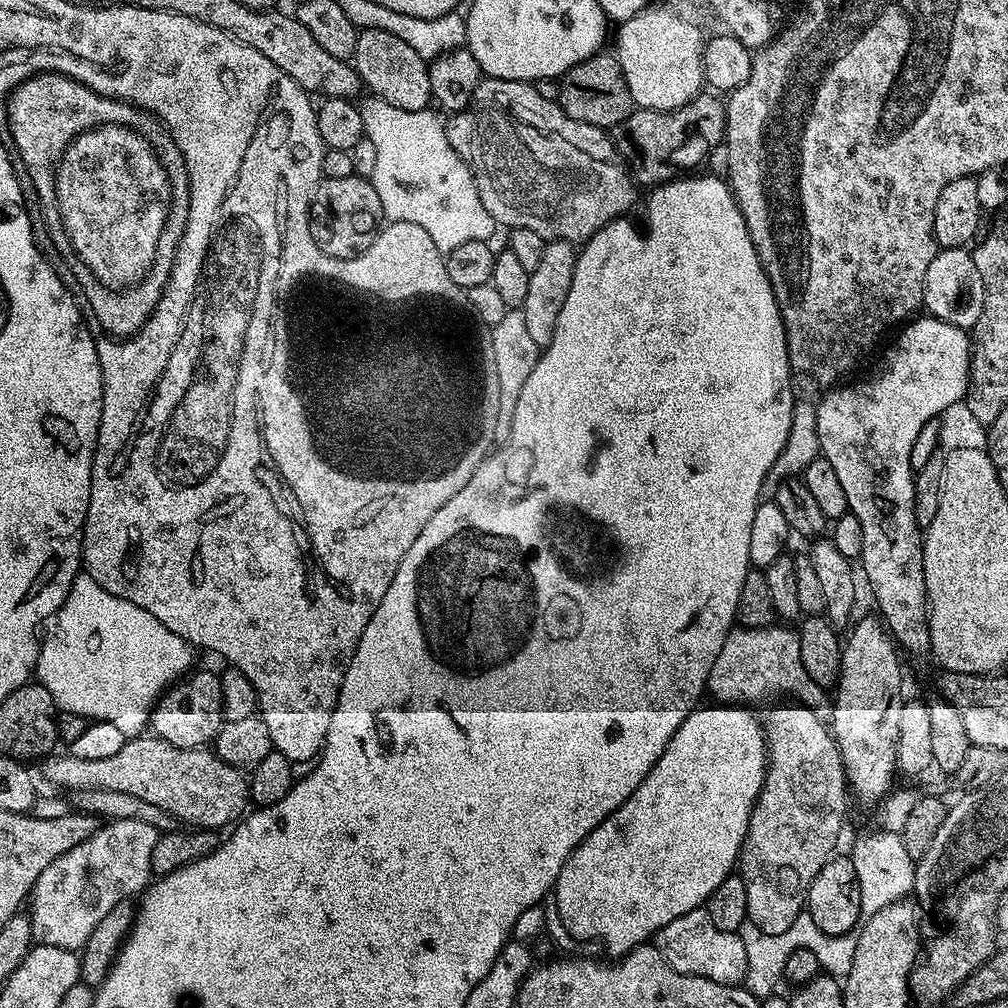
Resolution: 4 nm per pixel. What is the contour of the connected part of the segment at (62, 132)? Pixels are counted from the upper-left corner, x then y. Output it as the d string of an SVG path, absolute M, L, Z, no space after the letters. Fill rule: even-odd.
M44 72L41 76L32 74L8 97L11 147L18 160L20 155L42 209L57 209L56 170L64 151L68 149L68 143L83 132L101 128L103 124L121 124L125 130L139 130L144 134L153 134L162 128L155 116L137 108L135 104L90 90L75 75L63 76L60 72Z

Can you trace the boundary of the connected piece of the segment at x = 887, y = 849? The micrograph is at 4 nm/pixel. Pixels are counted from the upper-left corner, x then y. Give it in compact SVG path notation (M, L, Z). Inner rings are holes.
M873 831L858 837L850 849L854 870L858 872L861 921L873 917L883 906L909 897L916 883L915 859L906 851L901 835L897 832Z

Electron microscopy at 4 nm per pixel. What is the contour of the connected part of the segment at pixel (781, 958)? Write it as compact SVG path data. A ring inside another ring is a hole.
M806 914L794 918L790 930L782 930L782 934L766 934L758 926L745 922L739 930L742 942L746 946L746 974L743 987L755 996L767 998L777 991L776 983L781 983L786 958L794 954L794 950L810 950L814 958L818 958L821 969L827 975L843 978L847 976L850 966L854 962L854 949L858 947L858 938L855 931L841 936L827 936L814 926L814 922Z

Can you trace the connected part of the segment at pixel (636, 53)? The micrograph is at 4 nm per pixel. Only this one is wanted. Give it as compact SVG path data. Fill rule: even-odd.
M653 3L634 18L619 25L614 55L626 78L630 98L636 108L669 112L686 106L705 87L704 45L706 36L692 20L675 12L668 4Z

